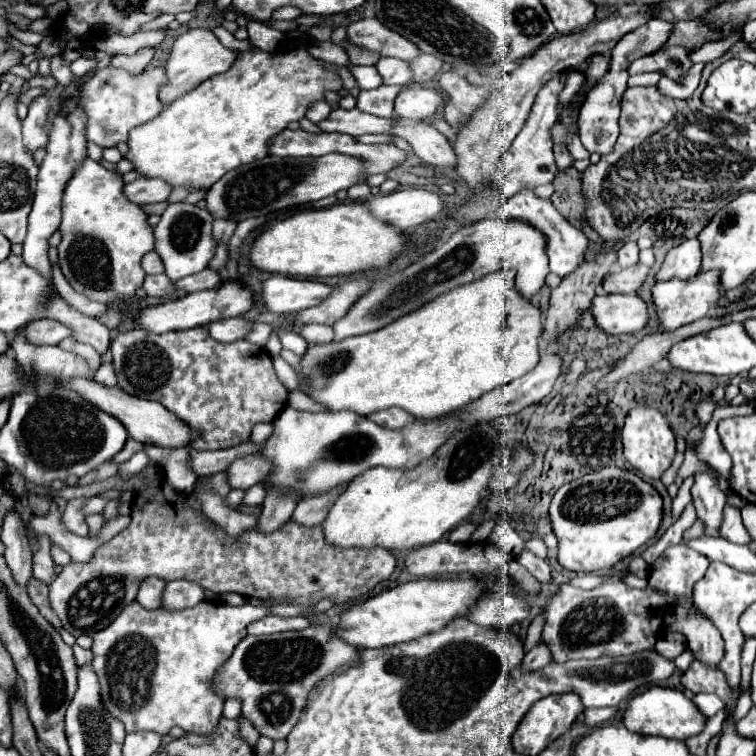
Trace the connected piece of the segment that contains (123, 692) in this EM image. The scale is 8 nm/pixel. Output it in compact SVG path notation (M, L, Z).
M130 602L118 618L98 634L94 634L92 644L92 668L100 678L102 702L106 710L124 722L126 732L152 730L158 734L168 734L172 726L180 726L186 734L210 734L218 726L222 716L224 698L212 692L210 682L216 670L230 658L234 646L248 636L246 626L268 614L268 606L230 606L226 602L200 602L186 610L146 610L138 602Z

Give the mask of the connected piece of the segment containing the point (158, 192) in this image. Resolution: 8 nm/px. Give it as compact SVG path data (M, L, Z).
M138 178L124 186L124 194L130 202L142 206L142 204L156 204L168 200L172 188L166 186L160 178Z

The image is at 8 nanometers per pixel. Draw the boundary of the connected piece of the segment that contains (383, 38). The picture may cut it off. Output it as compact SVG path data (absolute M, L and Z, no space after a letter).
M364 18L364 20L352 22L346 28L346 38L354 46L374 50L374 52L378 52L382 56L394 56L394 58L400 58L400 60L406 60L406 62L414 60L420 54L418 46L414 46L404 36L388 30L376 18L372 18L372 20Z

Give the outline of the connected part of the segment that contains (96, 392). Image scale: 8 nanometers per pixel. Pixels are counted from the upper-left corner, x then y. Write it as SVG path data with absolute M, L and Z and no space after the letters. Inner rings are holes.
M80 378L80 380L70 382L70 386L74 390L78 390L86 400L90 400L100 410L116 416L126 426L128 434L142 444L154 444L154 446L162 446L162 448L186 448L186 446L190 446L192 438L198 438L198 432L194 428L190 428L186 422L176 418L176 414L172 414L170 410L166 410L158 402L130 396L122 388L108 388L108 386L94 382L94 380Z

